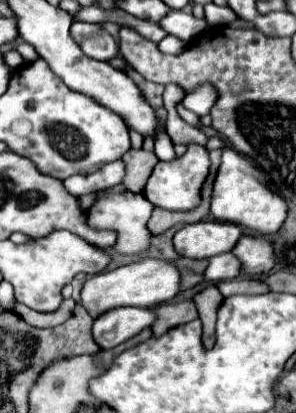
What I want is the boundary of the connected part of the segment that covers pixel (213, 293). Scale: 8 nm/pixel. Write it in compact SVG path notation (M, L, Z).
M212 285L212 287L206 287L204 291L196 293L193 300L198 315L200 315L202 329L204 329L202 343L204 343L206 349L212 349L214 339L216 339L216 331L214 331L214 325L216 325L216 311L218 311L218 307L220 307L220 303L222 303L222 293L218 291L218 287Z

